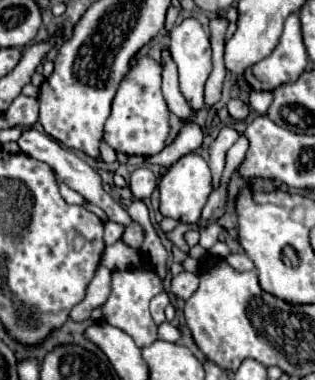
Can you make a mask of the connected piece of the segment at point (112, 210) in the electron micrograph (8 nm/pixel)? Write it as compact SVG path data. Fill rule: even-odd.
M23 129L23 133L21 133L21 137L19 137L19 141L17 141L17 145L21 147L21 151L23 153L27 153L27 155L31 155L33 159L37 159L37 161L43 161L43 163L47 163L51 169L55 169L55 173L57 173L57 177L67 185L67 187L71 187L73 191L77 191L77 193L81 193L87 201L91 201L91 203L95 203L97 207L101 207L107 215L109 215L109 219L111 221L115 221L115 223L121 223L121 225L129 225L131 223L131 217L129 217L129 213L117 203L117 201L113 201L105 191L103 191L103 181L101 181L101 175L93 169L93 167L89 167L81 157L77 157L73 151L69 151L69 149L63 149L55 139L51 139L49 135L45 135L45 133L41 133L41 131L37 131L37 129Z

